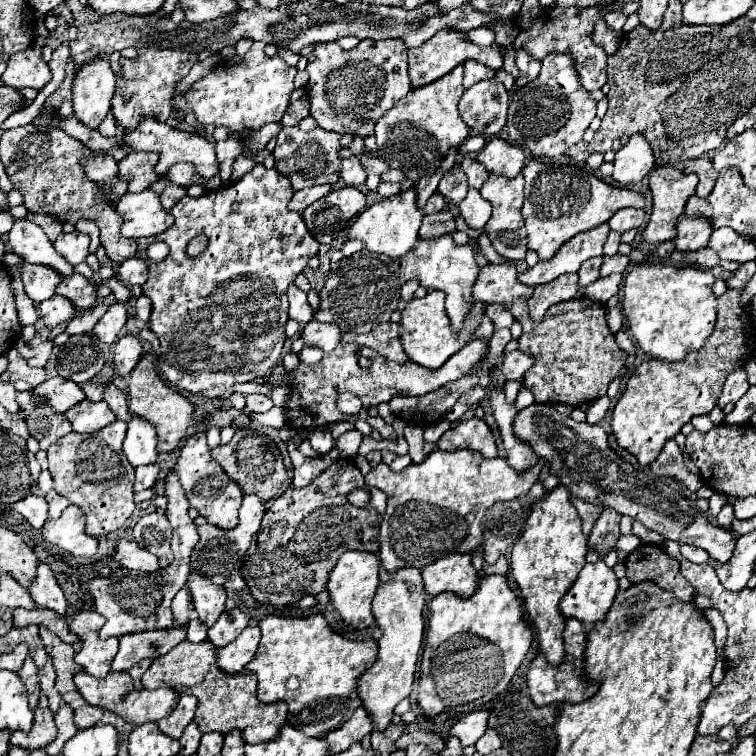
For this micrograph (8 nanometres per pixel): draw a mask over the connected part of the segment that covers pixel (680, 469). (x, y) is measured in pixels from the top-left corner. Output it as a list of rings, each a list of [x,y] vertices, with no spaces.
[[[668,440],[664,444],[660,456],[650,464],[650,470],[658,478],[670,478],[670,480],[678,480],[678,482],[686,484],[686,488],[692,492],[696,492],[702,486],[702,478],[692,476],[690,470],[686,468],[684,458],[680,454],[680,448],[674,440]]]

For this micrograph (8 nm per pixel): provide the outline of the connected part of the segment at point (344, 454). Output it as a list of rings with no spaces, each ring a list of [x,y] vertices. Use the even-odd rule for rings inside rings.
[[[350,430],[344,432],[338,440],[336,440],[336,448],[340,450],[340,458],[352,460],[358,454],[358,446],[362,442],[362,434],[358,430]]]

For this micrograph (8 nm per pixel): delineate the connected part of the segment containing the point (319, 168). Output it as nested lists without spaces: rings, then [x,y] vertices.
[[[308,116],[298,126],[282,128],[282,132],[278,134],[278,144],[272,154],[276,156],[276,170],[290,178],[294,190],[300,190],[314,184],[336,184],[340,170],[338,148],[340,148],[340,134],[320,128]]]

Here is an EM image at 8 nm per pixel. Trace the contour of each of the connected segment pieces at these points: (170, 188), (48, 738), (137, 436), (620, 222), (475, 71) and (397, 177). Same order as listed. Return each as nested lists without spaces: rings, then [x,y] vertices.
[[[166,182],[166,188],[164,188],[162,196],[160,196],[164,210],[172,210],[174,204],[176,204],[182,196],[186,196],[186,188],[176,186],[176,184],[172,184],[172,182]]]
[[[42,702],[34,710],[34,726],[32,726],[32,730],[28,734],[12,732],[10,744],[20,746],[24,750],[36,750],[36,748],[46,748],[54,738],[56,738],[54,714],[48,710],[46,702]]]
[[[132,416],[128,422],[128,434],[124,440],[124,454],[132,466],[154,464],[158,458],[156,452],[156,430],[150,422]]]
[[[624,208],[608,220],[608,226],[618,232],[640,228],[642,224],[644,224],[644,210],[640,210],[640,208]]]
[[[466,60],[464,62],[464,88],[470,88],[480,80],[490,80],[490,78],[494,78],[494,74],[496,72],[492,68],[488,68],[476,60]]]
[[[389,169],[384,172],[381,180],[382,182],[399,183],[403,191],[416,186],[416,183],[408,180],[402,171],[395,169]]]

